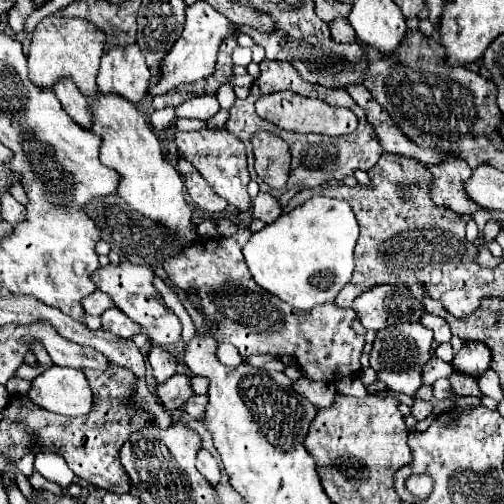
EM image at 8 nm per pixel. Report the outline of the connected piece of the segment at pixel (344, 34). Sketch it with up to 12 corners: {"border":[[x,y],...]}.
{"border":[[348,21],[330,25],[334,41],[356,41],[354,29]]}

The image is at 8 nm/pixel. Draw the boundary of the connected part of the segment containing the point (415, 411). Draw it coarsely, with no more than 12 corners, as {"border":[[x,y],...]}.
{"border":[[414,399],[412,415],[418,421],[434,411],[432,403]]}

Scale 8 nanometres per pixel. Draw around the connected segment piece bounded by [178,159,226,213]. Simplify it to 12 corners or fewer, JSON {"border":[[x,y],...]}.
{"border":[[178,161],[192,201],[208,213],[224,211],[226,201],[210,191],[188,161]]}

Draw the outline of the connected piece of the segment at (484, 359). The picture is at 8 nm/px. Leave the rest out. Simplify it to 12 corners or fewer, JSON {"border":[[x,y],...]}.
{"border":[[478,341],[466,343],[452,365],[460,373],[480,377],[492,359]]}

